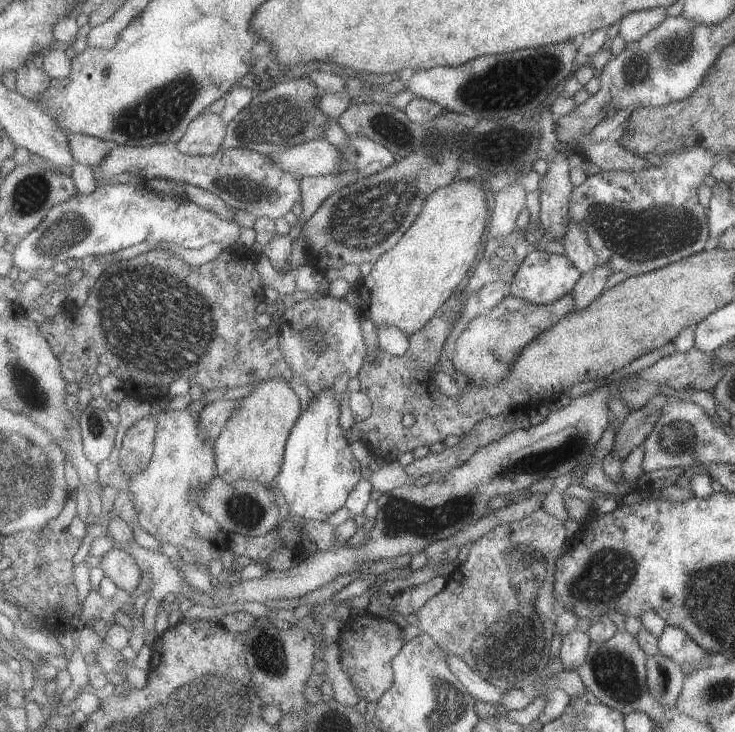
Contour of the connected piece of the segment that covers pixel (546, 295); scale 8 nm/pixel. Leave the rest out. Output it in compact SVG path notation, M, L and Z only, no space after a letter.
M534 249L526 256L513 277L510 294L531 304L548 305L570 294L581 276L578 268L565 255Z

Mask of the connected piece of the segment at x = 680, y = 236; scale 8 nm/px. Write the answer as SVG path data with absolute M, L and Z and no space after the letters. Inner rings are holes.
M702 146L664 154L663 158L662 166L651 164L638 172L601 170L588 176L580 186L573 186L569 214L582 230L587 244L595 251L598 262L612 273L623 272L627 277L647 274L705 251L711 246L707 210L699 202L698 188L712 175L712 166L718 159Z

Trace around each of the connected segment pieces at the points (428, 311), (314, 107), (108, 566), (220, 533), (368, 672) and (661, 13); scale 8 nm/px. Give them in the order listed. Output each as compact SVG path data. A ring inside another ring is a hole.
M464 179L447 188L438 190L426 204L418 221L405 235L402 243L382 256L371 274L366 278L364 288L370 293L371 304L364 316L378 327L400 328L409 338L421 332L441 311L458 291L458 286L474 268L474 262L481 256L482 234L488 224L488 204L482 192L483 186L474 180Z
M290 74L287 82L282 81L271 89L259 92L254 102L234 118L234 122L227 126L228 136L223 148L248 149L268 156L324 138L333 118L320 106L322 95L320 87L309 76Z
M120 547L112 549L104 556L102 569L120 590L134 595L135 591L140 592L143 589L145 573L142 572L136 556Z
M186 409L166 410L158 415L159 434L156 444L155 458L146 471L141 471L136 477L128 477L121 464L121 455L114 450L112 457L103 461L100 465L102 486L112 487L121 492L128 492L133 498L132 502L139 517L139 523L147 534L151 534L163 545L171 544L178 548L189 549L197 555L197 564L206 565L208 568L212 562L221 560L222 554L231 548L231 534L226 531L220 521L212 514L205 511L196 502L199 491L210 485L218 478L217 450L215 444L203 437L201 433L202 412L192 414Z
M367 611L354 617L347 624L340 642L341 662L344 672L353 682L361 699L366 699L368 702L376 701L379 704L386 692L394 687L395 669L393 665L407 646L404 638L404 630L396 622L386 619L384 616L376 617Z
M652 8L652 10L640 10L630 12L620 22L619 35L624 42L634 42L646 36L654 30L667 17L668 8Z

